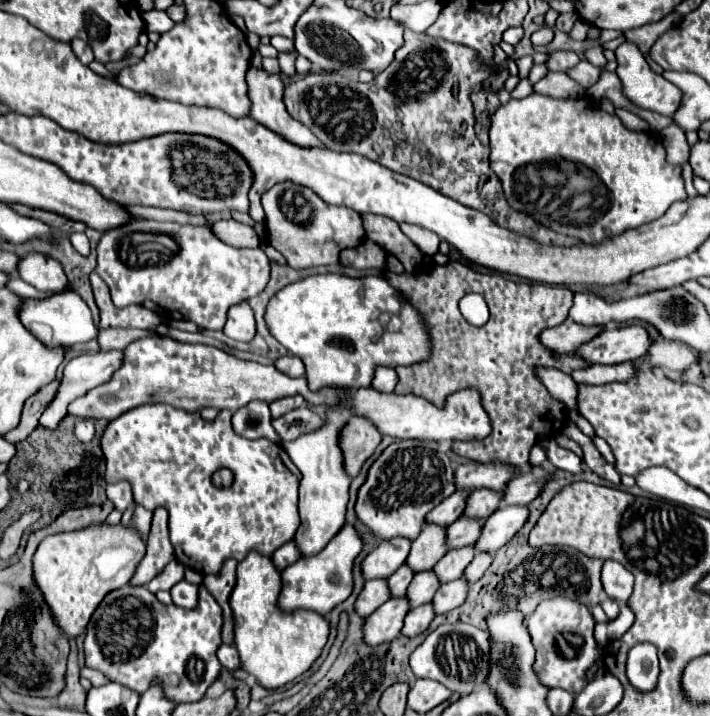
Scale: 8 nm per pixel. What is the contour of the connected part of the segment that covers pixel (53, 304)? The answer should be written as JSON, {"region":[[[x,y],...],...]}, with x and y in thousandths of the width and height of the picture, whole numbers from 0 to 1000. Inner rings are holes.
{"region":[[[90,408],[90,411],[76,411],[62,419],[48,419],[48,416],[34,416],[25,427],[25,444],[34,453],[34,458],[48,466],[62,483],[76,486],[76,483],[104,483],[110,478],[124,478],[138,469],[138,458],[132,458],[127,430],[121,422],[107,411],[107,408]]]}

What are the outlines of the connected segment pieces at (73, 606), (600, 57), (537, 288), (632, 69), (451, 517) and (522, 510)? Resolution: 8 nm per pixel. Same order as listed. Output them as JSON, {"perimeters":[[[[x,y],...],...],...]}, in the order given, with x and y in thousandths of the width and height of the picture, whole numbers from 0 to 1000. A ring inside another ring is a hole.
{"perimeters":[[[[172,732],[124,735],[107,743],[65,749],[48,774],[45,804],[85,883],[93,891],[113,888],[144,835],[183,813],[203,774],[206,760],[197,754],[194,743],[186,735],[175,737]]],[[[848,64],[828,67],[828,70],[823,73],[823,78],[825,78],[825,84],[828,84],[831,89],[842,92],[845,98],[851,98],[851,92],[854,92],[854,81],[851,81],[851,75],[848,75]]],[[[634,363],[628,372],[614,372],[608,380],[541,380],[541,388],[589,433],[589,439],[594,439],[597,458],[608,478],[603,503],[580,511],[558,511],[563,534],[555,547],[594,553],[611,561],[611,567],[625,567],[625,556],[642,545],[676,545],[679,567],[687,573],[693,589],[693,603],[682,615],[634,617],[634,628],[670,645],[707,645],[730,659],[741,656],[744,631],[755,615],[761,609],[786,606],[797,589],[794,564],[772,550],[749,514],[780,511],[803,522],[808,514],[825,511],[823,503],[811,497],[792,500],[758,478],[761,461],[792,453],[800,444],[808,408],[794,399],[727,397],[704,383],[679,383],[648,363]],[[656,408],[673,408],[687,422],[690,447],[676,458],[659,453],[645,433],[645,419]]],[[[876,59],[870,67],[868,67],[868,87],[870,87],[870,95],[868,95],[868,103],[876,115],[876,128],[879,134],[907,151],[907,154],[918,154],[918,156],[927,156],[927,159],[935,159],[935,162],[946,162],[952,156],[952,151],[958,148],[958,137],[961,137],[961,128],[955,126],[955,120],[949,120],[946,115],[941,115],[935,106],[930,103],[921,103],[910,87],[910,81],[904,78],[904,73],[899,70],[896,61],[890,59]]],[[[639,687],[637,693],[625,696],[614,709],[603,715],[600,732],[617,732],[617,735],[634,735],[642,723],[648,723],[656,701],[656,687]]],[[[704,707],[690,723],[685,723],[682,740],[673,757],[668,757],[668,768],[670,771],[687,768],[687,774],[696,774],[735,737],[741,723],[744,723],[741,707]]]]}

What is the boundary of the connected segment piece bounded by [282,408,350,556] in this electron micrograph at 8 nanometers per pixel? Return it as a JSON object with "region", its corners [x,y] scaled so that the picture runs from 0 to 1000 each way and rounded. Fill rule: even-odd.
{"region":[[[465,570],[462,589],[451,601],[431,606],[414,617],[400,617],[400,628],[425,659],[423,670],[423,735],[414,746],[417,763],[423,763],[425,777],[442,777],[451,765],[456,765],[485,735],[487,701],[490,701],[490,679],[493,668],[482,651],[482,634],[476,626],[476,603],[487,592],[493,578],[482,578],[482,570]]]}

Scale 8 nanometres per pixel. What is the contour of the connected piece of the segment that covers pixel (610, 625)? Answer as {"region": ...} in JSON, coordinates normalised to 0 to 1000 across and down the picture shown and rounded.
{"region":[[[876,844],[870,863],[856,866],[854,872],[839,872],[837,891],[839,891],[839,897],[842,897],[845,902],[854,902],[854,899],[870,894],[870,891],[890,874],[890,869],[893,869],[890,852],[887,852],[882,844]]]}

